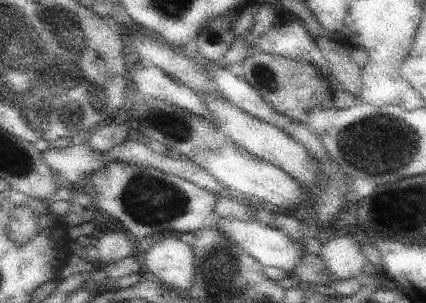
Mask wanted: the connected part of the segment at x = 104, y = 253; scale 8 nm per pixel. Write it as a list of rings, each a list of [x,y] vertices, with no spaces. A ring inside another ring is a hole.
[[[125,232],[97,234],[94,241],[99,250],[99,260],[104,265],[118,262],[138,253],[137,246],[132,243]]]

